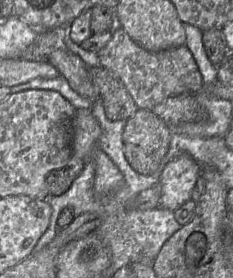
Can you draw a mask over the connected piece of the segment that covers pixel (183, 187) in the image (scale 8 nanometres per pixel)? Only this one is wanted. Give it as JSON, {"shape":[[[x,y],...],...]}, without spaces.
{"shape":[[[181,154],[168,161],[158,181],[161,188],[158,207],[175,211],[181,204],[191,199],[201,173],[202,166],[188,154]]]}

